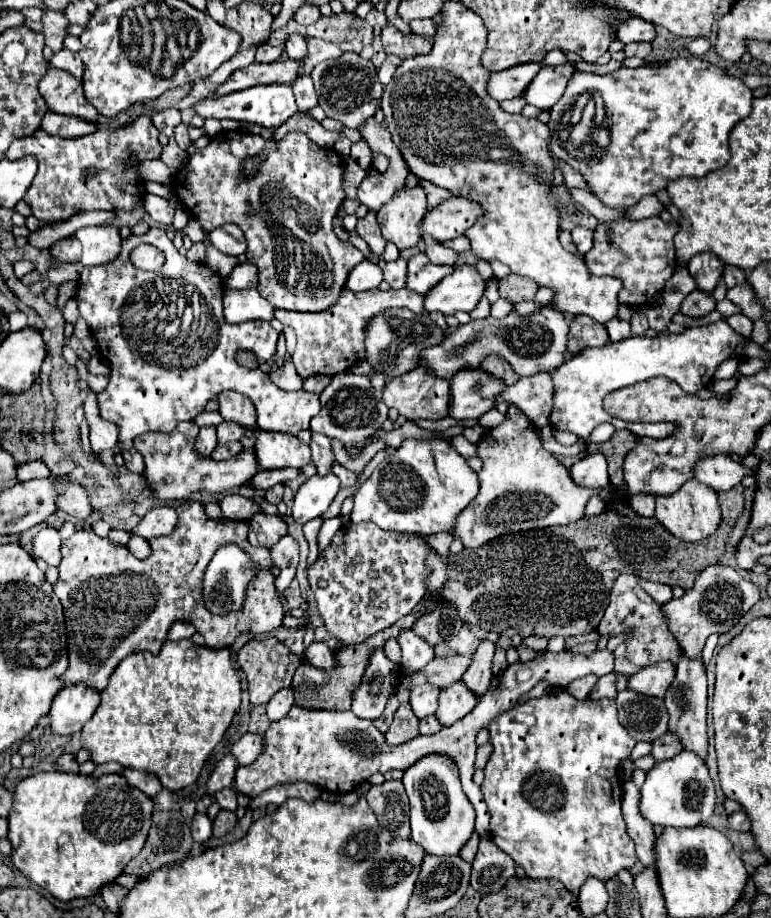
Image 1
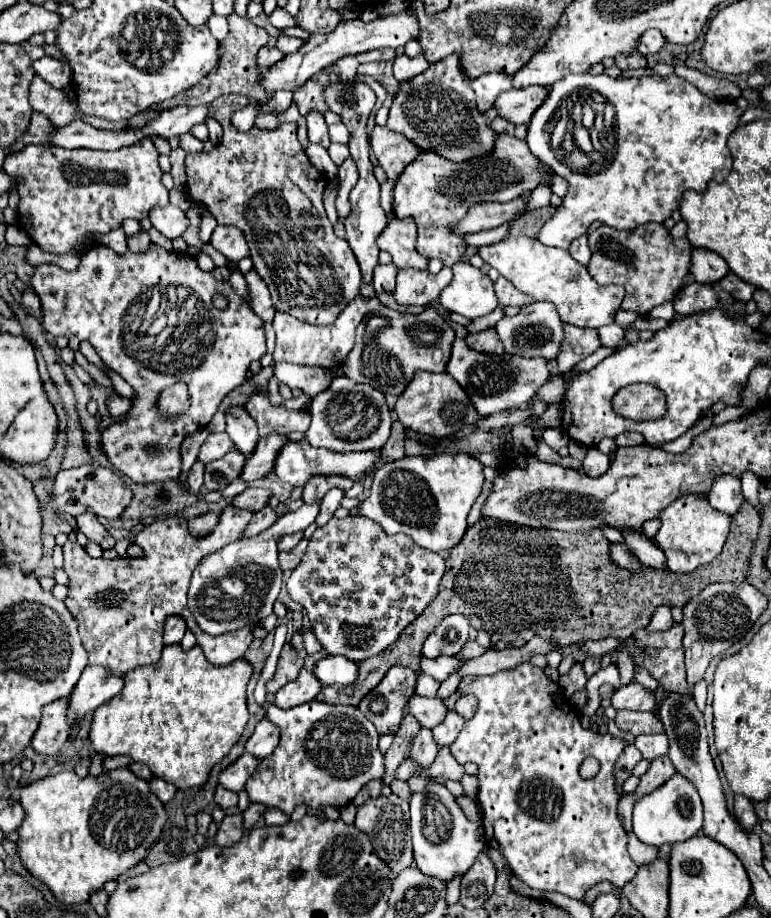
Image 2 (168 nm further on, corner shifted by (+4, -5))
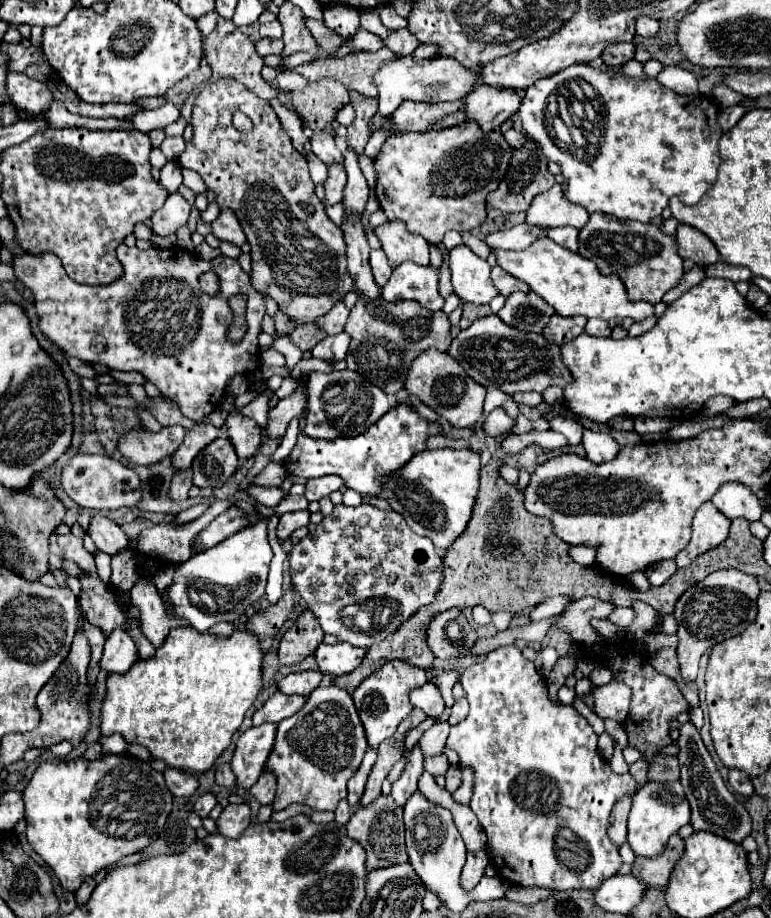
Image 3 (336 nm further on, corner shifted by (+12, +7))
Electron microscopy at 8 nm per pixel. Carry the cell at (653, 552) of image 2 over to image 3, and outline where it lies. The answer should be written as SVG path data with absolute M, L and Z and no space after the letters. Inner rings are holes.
M667 559L667 561L659 561L659 563L653 563L645 569L647 577L649 577L649 583L651 585L663 585L673 573L675 573L675 561L673 559Z

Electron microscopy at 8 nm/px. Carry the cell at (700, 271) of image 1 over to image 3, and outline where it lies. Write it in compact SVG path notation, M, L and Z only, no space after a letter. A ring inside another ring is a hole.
M679 225L675 239L677 239L677 245L679 245L679 255L683 259L691 259L693 263L703 265L703 267L719 261L717 247L713 247L709 237L703 235L701 231L697 231L689 225Z

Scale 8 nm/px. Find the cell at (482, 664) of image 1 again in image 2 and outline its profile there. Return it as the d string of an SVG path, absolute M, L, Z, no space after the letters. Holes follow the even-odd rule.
M461 695L461 699L457 701L457 705L455 705L455 711L467 721L467 719L471 719L473 715L475 715L475 711L477 711L477 699L473 699L473 695Z

